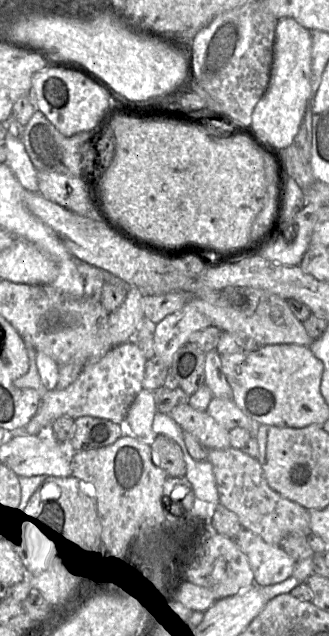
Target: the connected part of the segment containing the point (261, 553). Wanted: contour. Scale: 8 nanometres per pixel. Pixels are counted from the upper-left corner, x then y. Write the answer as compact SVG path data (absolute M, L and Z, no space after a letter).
M247 528L236 536L235 541L248 556L255 584L276 584L292 575L296 562L280 545L266 542Z

